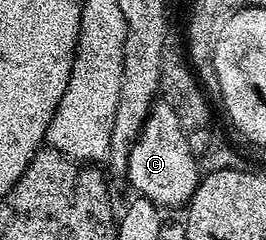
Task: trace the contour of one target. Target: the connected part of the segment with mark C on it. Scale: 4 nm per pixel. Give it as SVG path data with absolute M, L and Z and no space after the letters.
M155 102L146 124L138 134L138 140L132 145L125 176L141 198L155 203L160 209L185 208L194 196L200 178L199 164L188 145L188 137L184 137L180 117L176 117L176 109L172 109L170 103Z

